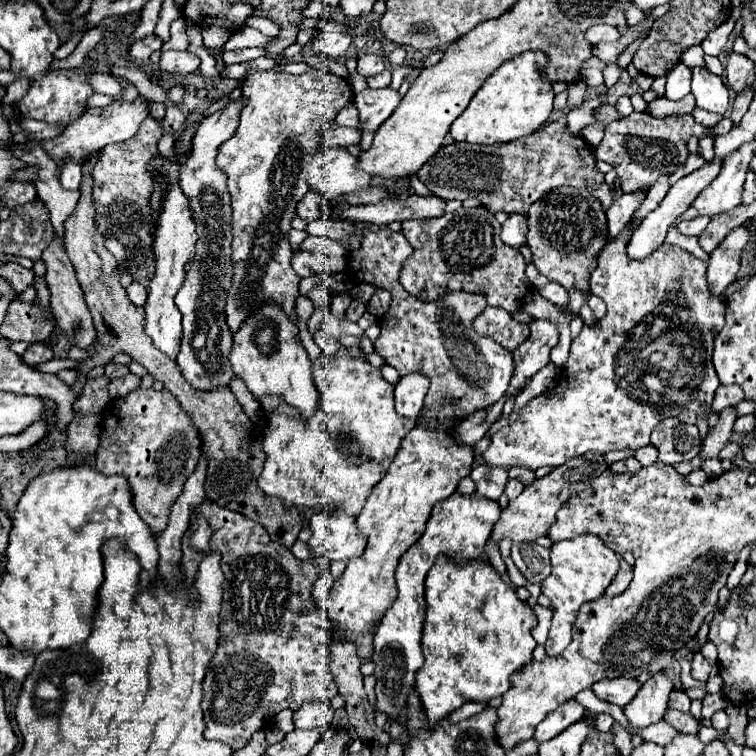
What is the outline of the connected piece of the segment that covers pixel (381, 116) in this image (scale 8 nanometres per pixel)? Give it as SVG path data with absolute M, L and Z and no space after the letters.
M366 89L354 95L354 105L360 111L360 133L376 131L398 107L400 95L392 89Z

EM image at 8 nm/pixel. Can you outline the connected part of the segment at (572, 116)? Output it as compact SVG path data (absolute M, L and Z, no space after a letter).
M592 97L588 101L582 103L582 107L568 111L566 119L568 119L568 131L572 131L574 135L580 135L582 127L586 127L588 123L592 123L592 109L598 107L602 101L598 97Z

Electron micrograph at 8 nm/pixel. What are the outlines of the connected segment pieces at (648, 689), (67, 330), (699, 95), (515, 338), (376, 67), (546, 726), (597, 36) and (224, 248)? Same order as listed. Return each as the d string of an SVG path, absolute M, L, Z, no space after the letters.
M656 673L650 681L642 685L636 699L624 707L624 715L632 731L642 731L644 727L658 723L668 709L668 695L674 689L674 683L664 675Z
M52 241L52 247L48 247L48 251L44 251L42 255L44 263L46 263L46 283L48 283L48 289L52 293L52 313L56 315L56 325L60 327L60 331L68 337L70 345L76 345L80 349L88 349L94 341L96 341L96 327L92 323L92 317L90 317L90 311L84 303L84 295L82 295L82 289L76 281L76 275L72 271L72 263L66 255L66 249L62 247L60 241Z
M694 67L692 73L692 95L696 97L696 105L704 111L726 113L730 107L730 91L722 77L708 71L708 67Z
M487 306L482 315L474 319L474 331L496 339L510 351L518 348L530 335L528 325L517 322L501 307L493 306Z
M362 53L358 57L358 73L362 77L372 77L372 75L378 75L380 71L386 69L386 63L380 55L374 55L374 53Z
M570 699L568 703L562 703L560 707L556 707L554 711L550 711L544 721L536 727L536 735L534 739L538 739L540 743L556 737L558 733L562 733L568 725L572 725L572 721L578 721L582 715L586 713L586 709L576 701Z
M594 25L586 31L586 39L596 45L600 41L618 41L620 33L614 27L608 27L608 25Z
M244 97L228 103L224 109L202 119L194 135L194 147L188 161L180 167L180 187L188 195L192 205L192 217L196 221L196 255L192 259L192 271L188 279L176 293L176 305L184 315L184 335L178 353L178 367L184 379L200 391L212 391L216 387L226 387L234 379L228 355L232 349L232 333L224 323L224 295L232 279L230 265L230 241L232 241L232 211L230 195L226 189L226 175L216 165L216 151L220 143L230 139L238 127L240 113L244 109Z

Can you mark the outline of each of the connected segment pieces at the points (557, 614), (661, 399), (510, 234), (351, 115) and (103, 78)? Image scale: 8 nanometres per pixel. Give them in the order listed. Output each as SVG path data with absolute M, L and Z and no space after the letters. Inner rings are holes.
M580 535L574 539L564 539L552 545L552 573L542 581L542 593L552 603L552 627L548 641L544 643L548 655L560 655L572 639L572 627L578 617L578 609L586 601L600 599L606 587L612 583L620 569L620 557L604 545L598 535Z
M626 229L616 237L616 241L608 243L602 249L598 257L598 267L592 271L590 277L590 293L602 297L608 307L604 319L600 319L592 327L584 327L582 333L572 341L568 363L556 387L534 397L520 411L520 417L514 423L500 429L492 437L490 447L482 455L486 465L504 467L506 471L510 471L512 467L526 467L536 471L544 465L558 467L588 451L636 451L638 447L650 443L650 431L656 423L660 423L660 419L674 417L680 411L692 411L704 417L710 413L714 391L720 385L712 365L712 351L714 337L724 327L724 301L712 295L708 287L708 263L696 259L692 253L680 247L672 247L666 243L656 249L648 259L632 261L626 257L628 239L630 231ZM678 325L684 331L670 331ZM656 335L664 337L662 347L656 347ZM652 353L662 353L662 363L648 363L648 357ZM638 355L646 359L646 363L638 363Z
M510 215L506 223L502 225L500 239L510 245L512 249L520 249L526 243L526 233L528 233L528 223L524 215Z
M354 105L344 107L344 109L338 113L336 123L338 123L338 125L346 125L346 127L356 127L356 123L358 123L358 111L356 111L356 107L354 107Z
M112 71L92 75L92 87L96 87L96 93L106 93L110 97L118 97L122 91L122 85Z

